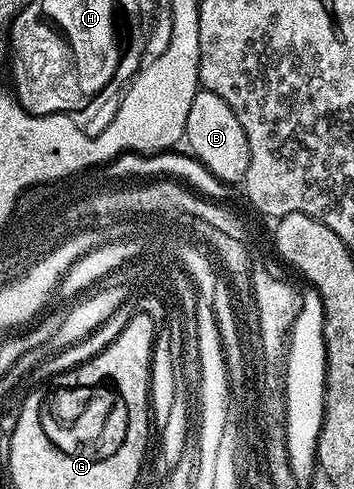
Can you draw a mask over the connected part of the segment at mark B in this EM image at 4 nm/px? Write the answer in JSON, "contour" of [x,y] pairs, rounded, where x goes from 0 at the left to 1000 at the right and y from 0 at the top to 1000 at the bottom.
{"contour":[[[565,182],[545,198],[545,215],[534,215],[534,239],[517,266],[523,292],[531,292],[537,315],[559,325],[621,376],[684,376],[692,354],[703,346],[703,288],[692,280],[692,264],[681,264],[681,247],[669,247],[669,231],[613,198],[613,190]]]}

